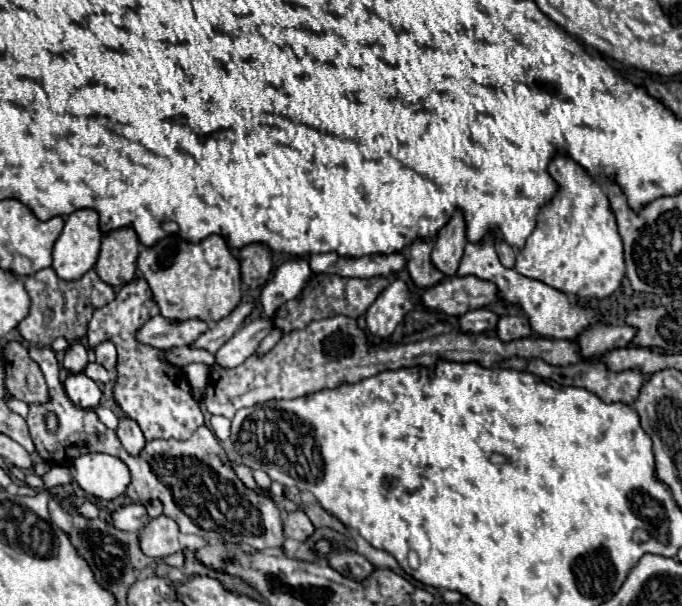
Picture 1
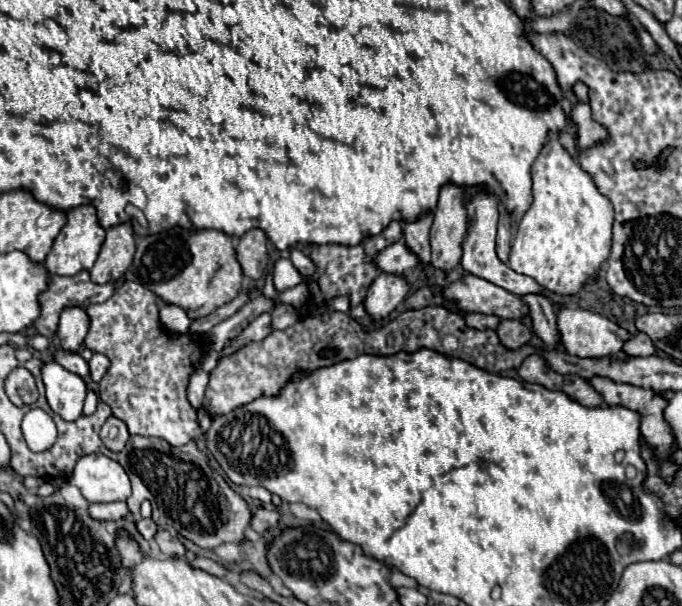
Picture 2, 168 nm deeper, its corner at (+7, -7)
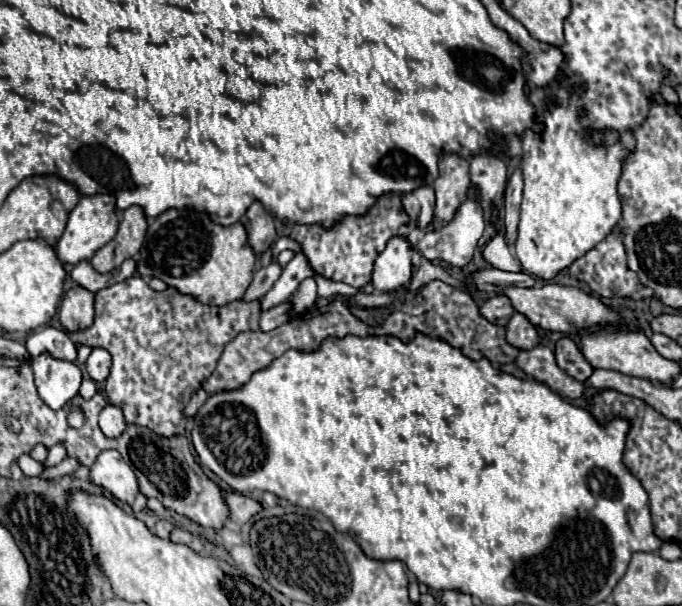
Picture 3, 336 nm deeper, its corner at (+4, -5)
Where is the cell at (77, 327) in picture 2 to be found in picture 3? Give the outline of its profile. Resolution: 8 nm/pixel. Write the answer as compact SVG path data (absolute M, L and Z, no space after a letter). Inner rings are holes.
M84 287L70 289L60 303L58 317L68 333L88 329L94 323L94 295Z

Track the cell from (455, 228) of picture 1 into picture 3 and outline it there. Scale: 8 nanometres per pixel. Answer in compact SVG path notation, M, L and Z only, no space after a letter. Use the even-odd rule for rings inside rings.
M440 155L440 177L432 185L436 191L434 217L438 227L448 225L454 219L454 213L460 209L462 201L466 201L470 191L468 167L470 163L458 155Z

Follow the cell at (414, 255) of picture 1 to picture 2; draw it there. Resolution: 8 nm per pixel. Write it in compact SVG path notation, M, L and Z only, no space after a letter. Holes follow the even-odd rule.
M427 211L423 217L419 217L417 221L405 221L403 223L403 237L407 247L411 247L411 251L415 251L421 259L421 263L429 263L429 229L431 229L431 221L433 221L433 213Z

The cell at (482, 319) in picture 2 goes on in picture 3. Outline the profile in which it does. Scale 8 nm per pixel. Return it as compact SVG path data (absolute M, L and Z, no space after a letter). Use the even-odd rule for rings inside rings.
M496 295L496 297L490 297L482 307L480 307L480 315L484 319L488 319L490 323L496 323L496 325L506 325L508 319L514 315L514 307L510 303L508 297L504 295Z

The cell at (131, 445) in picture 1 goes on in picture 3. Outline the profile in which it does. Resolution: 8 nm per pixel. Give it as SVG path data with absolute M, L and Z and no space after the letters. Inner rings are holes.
M114 405L104 407L102 413L100 413L100 429L102 429L102 433L104 433L106 437L110 437L110 439L120 437L120 435L124 433L124 429L126 429L122 411L120 411L118 407L114 407Z

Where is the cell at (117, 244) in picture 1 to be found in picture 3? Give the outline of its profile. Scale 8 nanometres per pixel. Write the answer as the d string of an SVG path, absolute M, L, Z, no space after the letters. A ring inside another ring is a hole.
M130 207L122 211L116 237L96 251L96 255L90 259L90 265L98 273L110 273L120 267L126 259L132 259L144 243L146 227L146 217L140 207Z

